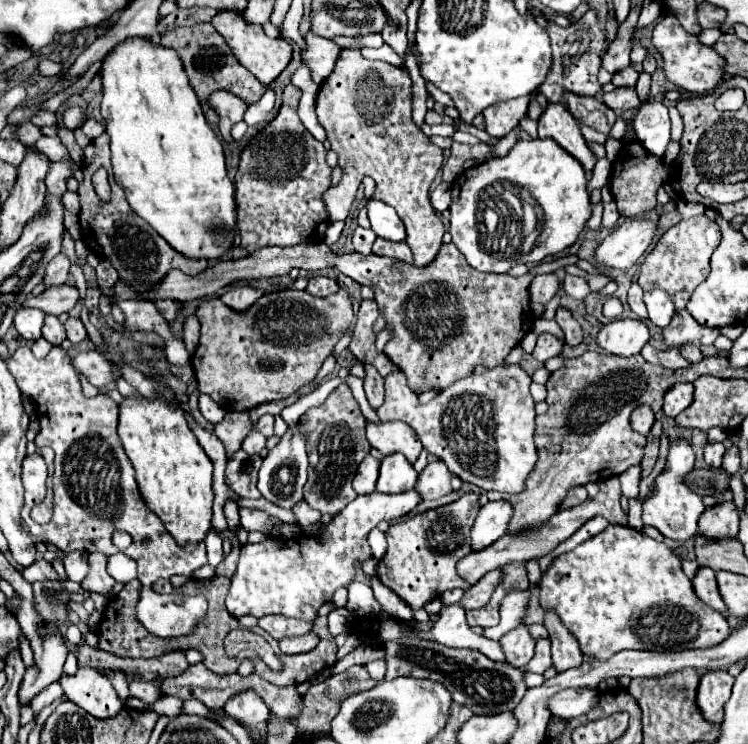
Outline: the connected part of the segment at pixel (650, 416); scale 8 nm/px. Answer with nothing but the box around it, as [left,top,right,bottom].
[631,406,655,434]

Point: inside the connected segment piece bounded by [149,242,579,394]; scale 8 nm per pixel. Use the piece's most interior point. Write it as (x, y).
(446, 318)

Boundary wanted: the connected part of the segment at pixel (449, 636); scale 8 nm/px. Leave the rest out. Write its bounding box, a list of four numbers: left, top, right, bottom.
[421,604,505,660]

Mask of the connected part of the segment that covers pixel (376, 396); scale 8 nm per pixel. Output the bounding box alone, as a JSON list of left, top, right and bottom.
[363,364,385,408]

